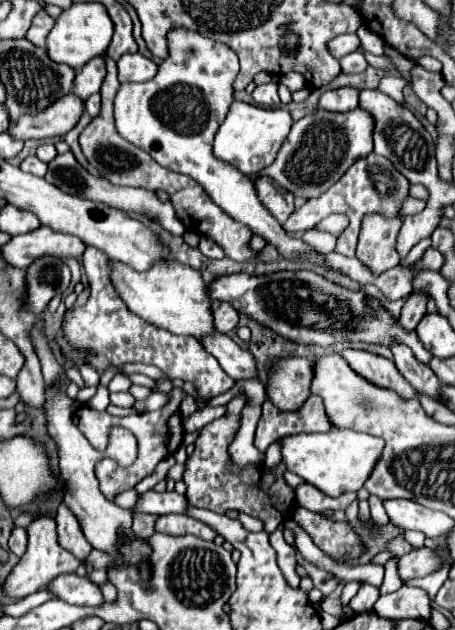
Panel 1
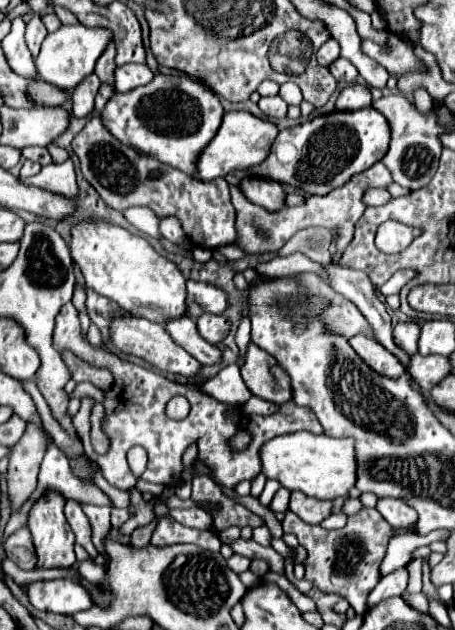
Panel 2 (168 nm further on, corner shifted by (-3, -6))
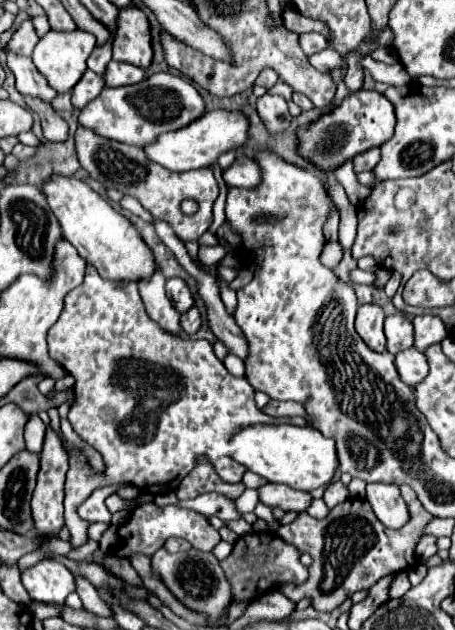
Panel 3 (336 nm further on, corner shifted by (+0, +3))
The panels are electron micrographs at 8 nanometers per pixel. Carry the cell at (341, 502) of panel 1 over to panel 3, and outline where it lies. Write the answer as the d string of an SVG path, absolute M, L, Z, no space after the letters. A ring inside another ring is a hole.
M264 484L258 488L258 494L262 504L270 508L282 508L284 512L304 512L312 502L312 496L308 492L288 488L286 484Z

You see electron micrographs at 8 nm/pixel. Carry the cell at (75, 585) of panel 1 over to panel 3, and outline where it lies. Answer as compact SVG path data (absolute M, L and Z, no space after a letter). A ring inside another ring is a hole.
M58 560L38 562L22 572L22 584L36 602L64 604L66 596L76 590L74 574Z

